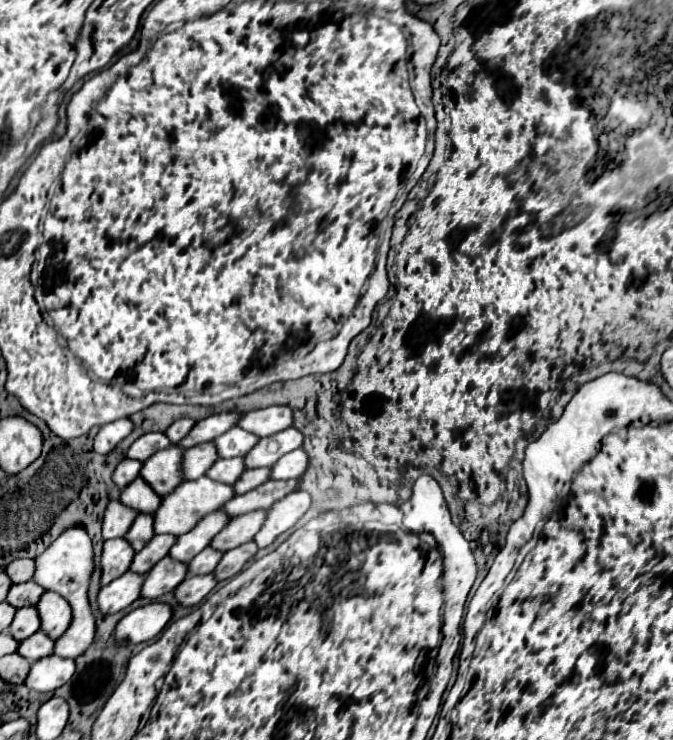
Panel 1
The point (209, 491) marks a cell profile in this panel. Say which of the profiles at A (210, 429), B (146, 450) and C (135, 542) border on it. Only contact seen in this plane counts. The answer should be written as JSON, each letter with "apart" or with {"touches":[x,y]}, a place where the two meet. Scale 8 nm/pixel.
{"A":"apart","B":"apart","C":{"touches":[152,524]}}

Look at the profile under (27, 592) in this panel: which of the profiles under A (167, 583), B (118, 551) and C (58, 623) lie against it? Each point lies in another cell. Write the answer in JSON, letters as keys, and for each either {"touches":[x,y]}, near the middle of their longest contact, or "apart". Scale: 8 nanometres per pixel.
{"A":"apart","B":"apart","C":{"touches":[38,598]}}

